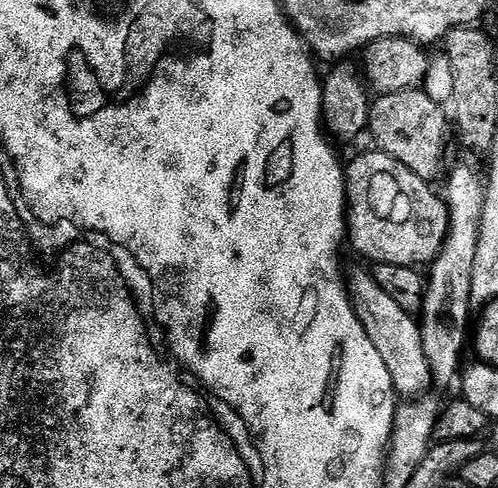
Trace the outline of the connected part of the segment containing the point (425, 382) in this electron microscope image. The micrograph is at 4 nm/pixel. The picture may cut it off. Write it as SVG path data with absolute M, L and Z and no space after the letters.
M367 270L356 271L352 276L349 274L346 286L354 313L358 321L362 321L362 329L366 329L366 337L370 337L374 349L378 349L386 369L390 369L397 396L423 396L427 392L424 390L433 386L432 370L430 361L426 361L426 349L422 349L420 324L414 318L413 312L399 307L398 301L387 295L382 290L382 285L378 285L378 281L374 281L374 277Z

